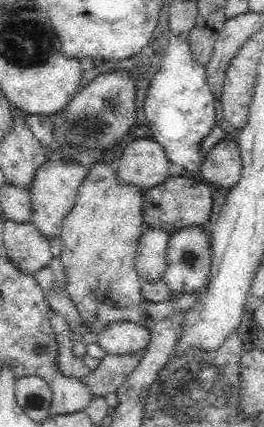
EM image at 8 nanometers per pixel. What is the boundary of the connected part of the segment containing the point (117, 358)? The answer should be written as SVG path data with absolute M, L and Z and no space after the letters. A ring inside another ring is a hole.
M148 345L129 354L107 353L102 357L98 368L89 377L81 379L87 384L93 397L114 393L126 377L140 365L146 351L148 351Z

